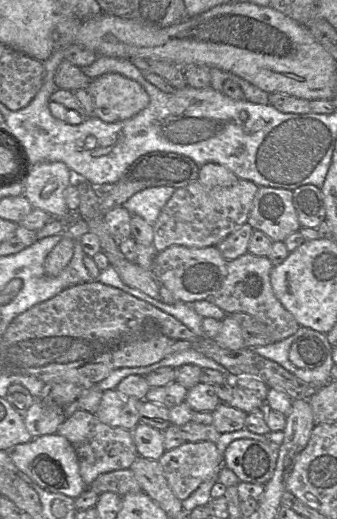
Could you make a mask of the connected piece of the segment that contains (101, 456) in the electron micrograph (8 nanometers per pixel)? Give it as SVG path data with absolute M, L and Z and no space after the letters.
M77 410L58 428L57 432L73 446L79 461L80 475L89 486L99 475L115 470L129 469L139 456L132 431L102 423L95 414Z

